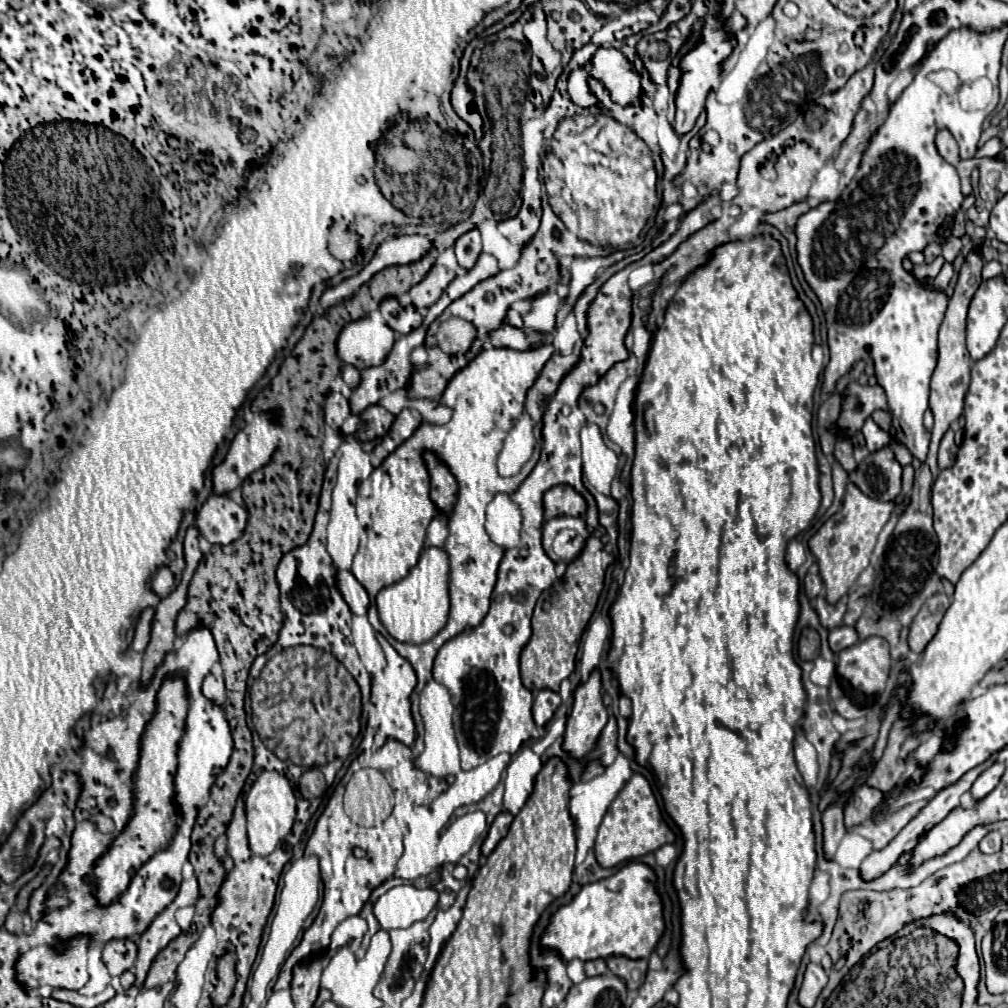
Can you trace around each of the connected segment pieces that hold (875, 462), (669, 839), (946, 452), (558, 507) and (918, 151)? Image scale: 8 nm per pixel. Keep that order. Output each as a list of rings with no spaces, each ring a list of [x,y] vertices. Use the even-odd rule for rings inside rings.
[[[889,445],[869,453],[849,479],[871,499],[895,501],[901,493],[901,465]]]
[[[635,773],[627,781],[627,785],[619,791],[615,801],[609,805],[599,825],[599,833],[595,839],[595,857],[601,863],[601,867],[615,867],[623,861],[653,853],[665,843],[673,843],[673,841],[675,841],[675,833],[663,819],[649,781],[643,775]]]
[[[949,429],[943,437],[943,441],[940,442],[938,450],[938,466],[941,470],[951,467],[955,463],[955,457],[957,457],[957,445],[953,441],[953,431]]]
[[[555,485],[543,495],[545,517],[583,517],[585,515],[585,499],[571,489],[571,485]]]
[[[957,29],[947,33],[947,37],[943,37],[939,43],[935,43],[921,59],[919,71],[915,73],[913,81],[901,91],[899,99],[891,105],[885,123],[879,127],[877,135],[867,145],[855,175],[857,185],[851,191],[847,191],[847,197],[843,195],[843,199],[825,201],[809,209],[797,221],[797,261],[805,273],[807,283],[821,301],[829,331],[831,359],[823,373],[823,395],[831,395],[835,381],[847,375],[859,359],[870,357],[875,363],[878,384],[886,392],[889,412],[893,417],[893,435],[919,461],[925,461],[929,447],[929,433],[923,427],[923,413],[927,411],[929,401],[929,379],[937,363],[937,331],[947,309],[947,295],[939,289],[921,285],[913,277],[913,273],[907,273],[901,267],[901,261],[911,251],[923,251],[931,241],[945,241],[945,237],[951,235],[955,211],[963,203],[957,169],[937,153],[937,147],[933,143],[935,133],[939,129],[949,129],[959,145],[959,157],[969,159],[977,153],[981,125],[985,117],[993,111],[993,105],[977,111],[961,109],[955,97],[945,95],[935,83],[927,79],[927,73],[939,69],[953,69],[965,83],[985,77],[993,83],[993,101],[997,101],[997,75],[1001,67],[1001,49],[1005,39],[1007,29],[991,33],[971,33],[971,29]]]

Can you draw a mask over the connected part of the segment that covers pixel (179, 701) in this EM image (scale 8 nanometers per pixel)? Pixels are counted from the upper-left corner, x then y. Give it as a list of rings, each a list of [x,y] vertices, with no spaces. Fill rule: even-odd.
[[[183,675],[163,679],[161,689],[157,691],[155,713],[141,735],[139,763],[133,781],[133,815],[127,821],[125,829],[113,839],[109,849],[95,861],[89,875],[89,881],[95,887],[93,895],[101,907],[111,905],[129,887],[129,881],[139,871],[139,867],[149,861],[157,851],[165,849],[177,833],[183,815],[179,811],[179,805],[175,803],[173,777],[177,771],[177,749],[185,731],[187,709],[189,695]]]

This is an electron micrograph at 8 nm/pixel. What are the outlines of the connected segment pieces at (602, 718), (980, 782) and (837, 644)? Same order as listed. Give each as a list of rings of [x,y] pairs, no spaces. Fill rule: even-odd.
[[[595,669],[589,677],[589,681],[583,683],[575,691],[575,701],[571,707],[571,713],[567,717],[567,727],[563,735],[563,751],[569,753],[571,757],[583,761],[589,751],[593,751],[605,723],[607,723],[607,709],[601,701],[601,675]],[[587,683],[597,683],[595,691],[593,685]]]
[[[995,761],[989,769],[985,769],[985,771],[977,777],[977,781],[973,783],[973,787],[971,787],[973,799],[979,801],[979,799],[983,799],[987,793],[991,793],[991,789],[995,789],[995,785],[999,783],[999,777],[1003,775],[1003,771],[1005,771],[1005,765],[999,763],[999,761]]]
[[[835,627],[831,633],[829,633],[829,647],[831,651],[837,655],[839,651],[855,645],[859,641],[857,637],[857,631],[853,627]]]

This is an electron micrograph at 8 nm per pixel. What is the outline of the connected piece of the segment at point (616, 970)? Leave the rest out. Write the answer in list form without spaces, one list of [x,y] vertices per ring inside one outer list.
[[[615,955],[615,957],[607,959],[607,967],[613,975],[617,975],[625,981],[629,991],[639,989],[639,985],[645,981],[645,975],[647,975],[647,959],[633,961],[629,957]]]

